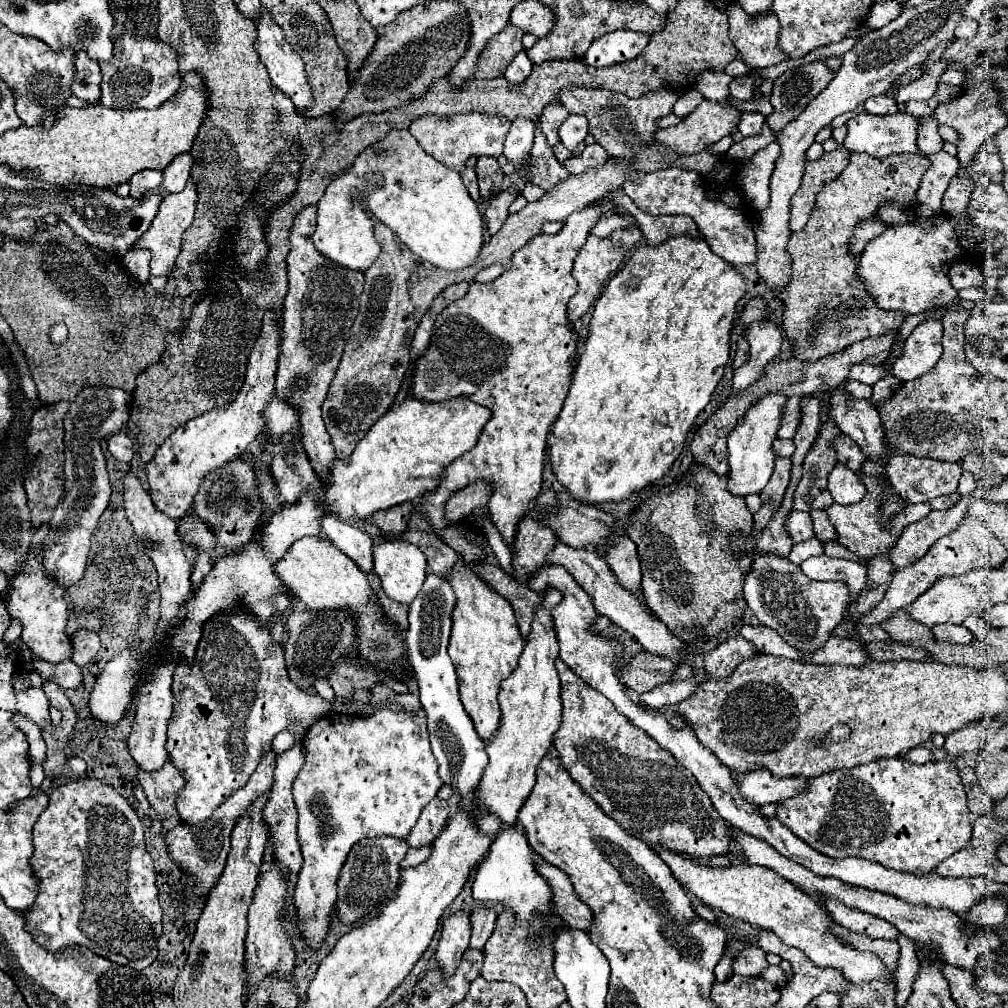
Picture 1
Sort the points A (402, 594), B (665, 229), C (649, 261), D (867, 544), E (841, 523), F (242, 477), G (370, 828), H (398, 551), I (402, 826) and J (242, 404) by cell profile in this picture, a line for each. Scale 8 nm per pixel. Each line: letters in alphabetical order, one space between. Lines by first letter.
A H
B
C
D E
F
G I
J

